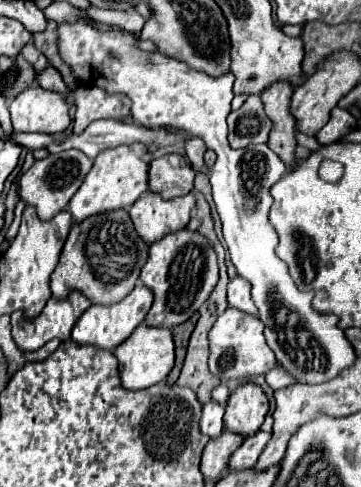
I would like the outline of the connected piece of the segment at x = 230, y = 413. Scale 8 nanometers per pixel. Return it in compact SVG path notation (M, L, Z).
M255 383L239 385L229 395L227 401L225 429L249 437L259 431L267 411L269 411L269 401L259 385Z

